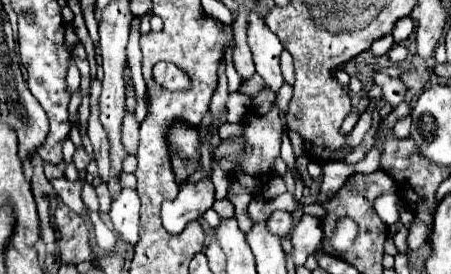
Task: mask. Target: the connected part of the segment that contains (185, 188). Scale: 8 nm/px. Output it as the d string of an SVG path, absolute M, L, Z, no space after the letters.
M211 178L183 184L183 186L179 188L179 194L177 194L173 200L165 200L165 204L163 204L163 208L161 208L163 226L169 228L171 234L179 234L179 232L183 232L183 228L185 228L191 220L201 218L201 216L213 206L213 202L215 202L215 188L213 188Z

